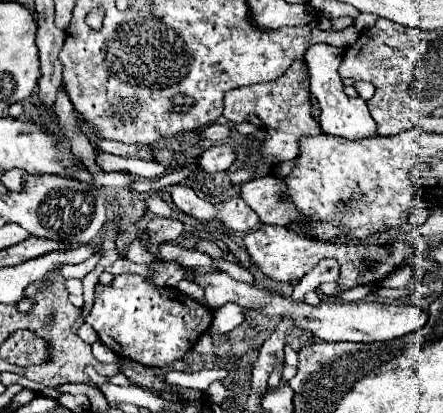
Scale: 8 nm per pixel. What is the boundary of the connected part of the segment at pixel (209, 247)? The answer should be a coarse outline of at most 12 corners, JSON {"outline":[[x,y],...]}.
{"outline":[[198,240],[194,250],[212,260],[240,264],[234,254],[220,250],[212,240]]}

